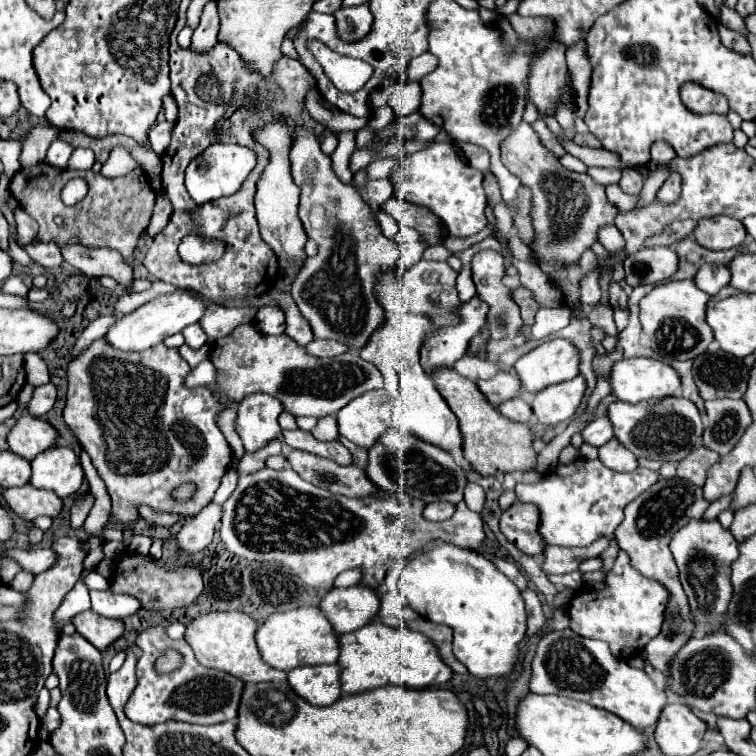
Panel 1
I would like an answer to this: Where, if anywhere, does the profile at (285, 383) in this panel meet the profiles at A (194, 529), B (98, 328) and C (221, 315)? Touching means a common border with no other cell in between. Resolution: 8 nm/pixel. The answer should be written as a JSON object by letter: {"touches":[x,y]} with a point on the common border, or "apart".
{"A":"apart","B":"apart","C":{"touches":[233,331]}}

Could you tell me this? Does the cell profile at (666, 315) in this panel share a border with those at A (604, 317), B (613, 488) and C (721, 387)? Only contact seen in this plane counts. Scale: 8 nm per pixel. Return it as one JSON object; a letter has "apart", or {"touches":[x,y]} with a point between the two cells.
{"A":"apart","B":"apart","C":{"touches":[701,354]}}

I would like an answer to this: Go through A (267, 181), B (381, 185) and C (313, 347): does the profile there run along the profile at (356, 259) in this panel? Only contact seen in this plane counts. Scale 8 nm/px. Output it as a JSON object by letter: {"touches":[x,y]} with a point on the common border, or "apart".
{"A":{"touches":[299,191]},"B":{"touches":[364,200]},"C":{"touches":[335,340]}}

